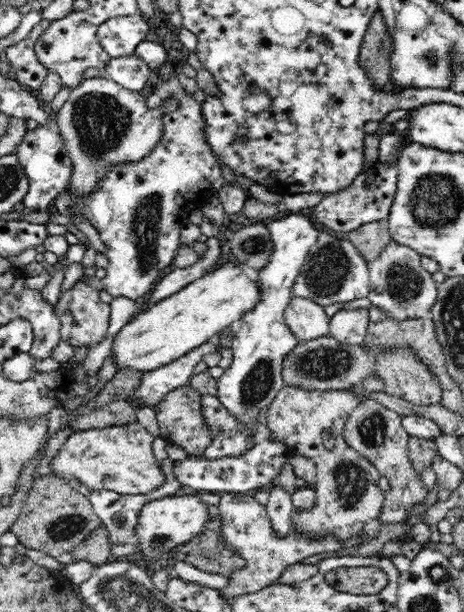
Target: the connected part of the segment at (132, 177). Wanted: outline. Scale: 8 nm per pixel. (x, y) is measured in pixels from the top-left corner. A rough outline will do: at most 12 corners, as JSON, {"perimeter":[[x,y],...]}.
{"perimeter":[[174,77],[146,102],[166,133],[112,167],[80,210],[109,261],[101,281],[134,301],[182,247],[190,211],[225,182],[202,105]]}

